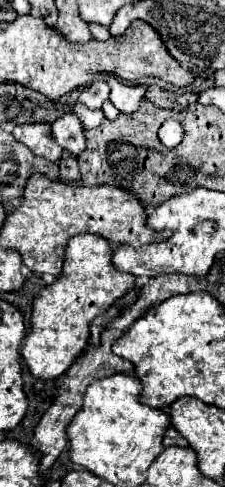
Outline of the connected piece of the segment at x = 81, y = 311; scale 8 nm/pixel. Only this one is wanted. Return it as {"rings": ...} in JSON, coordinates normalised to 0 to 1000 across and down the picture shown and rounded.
{"rings":[[[342,480],[298,501],[280,563],[227,587],[200,587],[156,612],[138,682],[93,710],[93,731],[156,772],[200,780],[280,772],[396,706],[404,661],[600,591],[609,571],[520,554],[493,530],[493,497],[431,480]]]}

